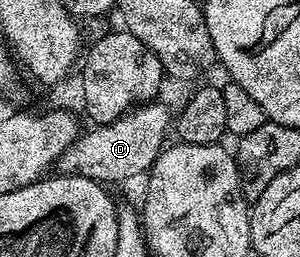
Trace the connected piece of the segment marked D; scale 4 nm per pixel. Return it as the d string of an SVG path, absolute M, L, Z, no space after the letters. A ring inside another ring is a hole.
M157 103L142 104L115 122L90 127L90 132L82 131L76 142L67 146L67 150L63 150L63 154L57 159L56 171L63 176L86 176L106 186L114 186L113 184L119 183L120 180L133 180L136 176L144 177L157 160L162 148L166 147L165 135L168 132L170 135L171 132L171 112L169 116L168 106Z

